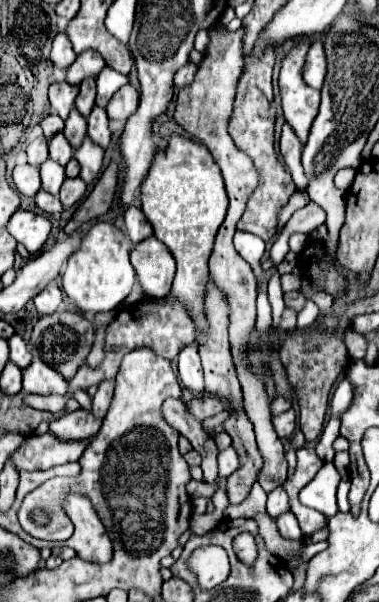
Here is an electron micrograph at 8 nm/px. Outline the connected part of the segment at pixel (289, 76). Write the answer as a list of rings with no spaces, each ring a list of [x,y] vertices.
[[[309,42],[297,44],[285,56],[279,74],[281,106],[283,106],[285,120],[295,130],[295,134],[303,144],[307,142],[311,124],[319,110],[319,90],[307,86],[301,76],[307,50],[309,50]]]

